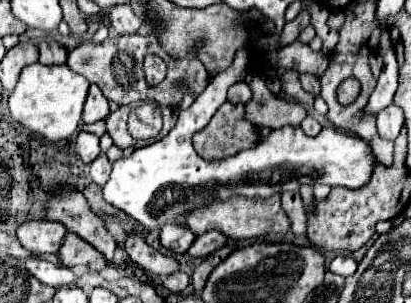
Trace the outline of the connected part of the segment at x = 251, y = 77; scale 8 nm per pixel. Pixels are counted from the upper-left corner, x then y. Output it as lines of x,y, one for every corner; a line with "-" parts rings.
249,73
245,81
249,83
253,97
245,103
245,119
253,125
271,125
271,129
283,127
283,125
299,125
303,117
307,115
305,107
301,103
287,103
277,99
269,89
263,77
257,77
263,73

